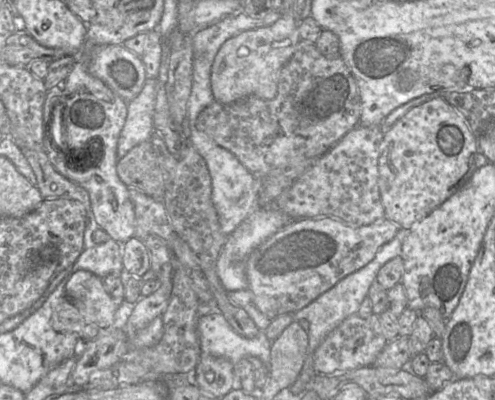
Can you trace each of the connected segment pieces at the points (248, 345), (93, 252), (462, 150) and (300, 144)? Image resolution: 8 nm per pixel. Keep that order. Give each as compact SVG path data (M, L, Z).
M214 312L198 319L198 335L202 353L229 360L236 364L239 360L249 357L259 358L269 368L271 343L264 331L259 331L253 338L245 338L237 334L220 312Z
M110 238L102 244L84 249L73 266L71 266L70 275L78 270L89 271L101 279L104 279L109 274L118 274L125 287L133 275L124 268L122 247L123 244Z
M443 97L410 109L384 132L378 159L378 188L385 218L410 230L465 185L476 170L477 137Z
M300 40L280 72L273 99L249 96L228 104L214 101L199 113L196 127L236 156L248 171L264 178L272 169L287 163L294 156L321 157L359 124L360 115L358 87L342 58L327 58L318 51L315 43Z

